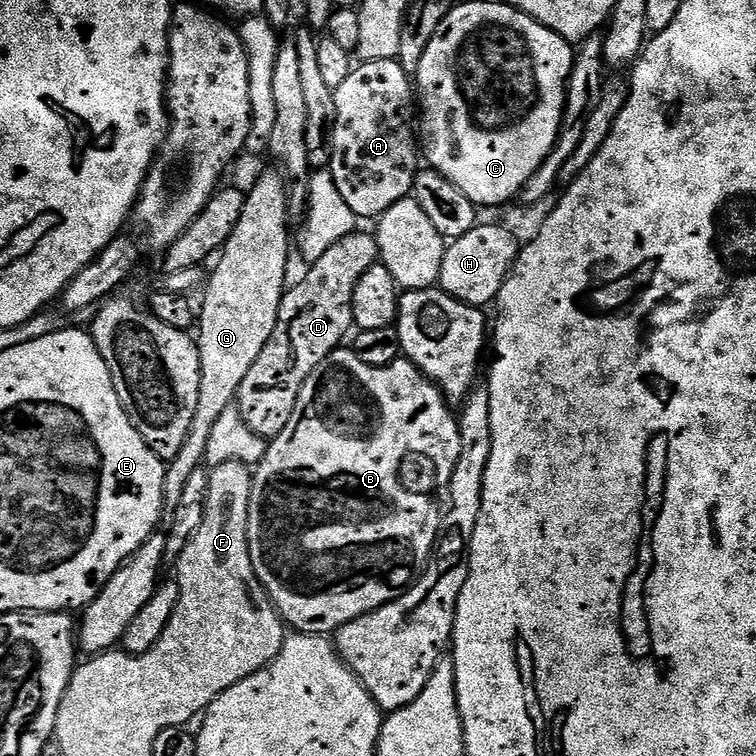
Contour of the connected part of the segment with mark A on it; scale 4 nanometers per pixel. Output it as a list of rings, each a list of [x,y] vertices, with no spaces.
[[[399,59],[366,60],[357,63],[350,78],[346,78],[346,82],[342,82],[342,86],[334,91],[336,128],[348,128],[348,149],[345,152],[337,151],[334,156],[336,185],[348,199],[350,210],[354,210],[356,217],[379,218],[386,210],[390,210],[390,206],[394,206],[394,202],[412,196],[412,184],[422,164],[422,156],[418,151],[418,100],[414,95],[413,77],[400,65]]]

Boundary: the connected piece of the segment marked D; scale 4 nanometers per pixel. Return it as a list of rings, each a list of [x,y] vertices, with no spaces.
[[[357,230],[350,233],[342,242],[336,242],[322,254],[322,258],[315,260],[307,279],[294,289],[285,291],[280,309],[278,310],[278,322],[274,326],[274,334],[270,334],[270,342],[262,346],[262,354],[258,354],[258,362],[250,366],[246,378],[242,378],[242,386],[236,395],[235,407],[239,408],[240,416],[246,422],[254,434],[265,438],[271,438],[280,433],[290,422],[290,414],[294,414],[294,406],[302,386],[308,375],[319,366],[323,360],[335,352],[345,343],[344,335],[353,331],[352,303],[354,302],[354,286],[358,286],[358,278],[370,270],[380,259],[380,247],[376,245],[375,235],[371,231]]]

